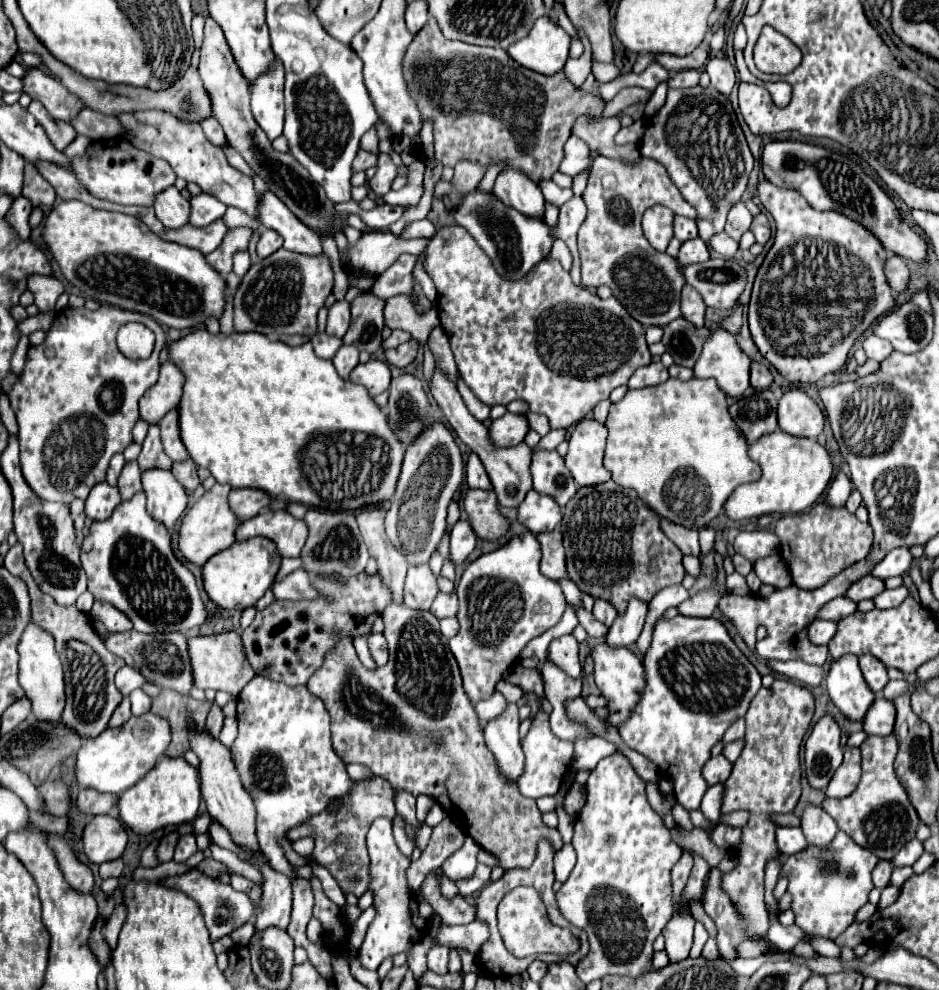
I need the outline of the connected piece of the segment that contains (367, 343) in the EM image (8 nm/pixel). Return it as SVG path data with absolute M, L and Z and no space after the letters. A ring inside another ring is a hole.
M360 294L352 302L352 322L348 332L344 334L344 344L356 344L360 352L374 354L382 342L382 318L384 300L372 294Z

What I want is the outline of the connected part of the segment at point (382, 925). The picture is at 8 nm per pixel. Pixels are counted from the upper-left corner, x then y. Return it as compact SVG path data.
M378 818L372 822L372 826L368 830L368 852L370 852L370 860L372 860L370 890L374 892L376 916L370 922L366 938L358 950L358 960L366 970L378 970L378 966L388 956L410 950L410 946L424 934L426 920L422 920L418 916L418 902L414 900L414 894L410 894L410 888L406 884L404 872L410 862L398 850L396 842L394 842L392 820Z

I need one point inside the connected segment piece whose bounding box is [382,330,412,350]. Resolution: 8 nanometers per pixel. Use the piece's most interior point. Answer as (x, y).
(397, 337)

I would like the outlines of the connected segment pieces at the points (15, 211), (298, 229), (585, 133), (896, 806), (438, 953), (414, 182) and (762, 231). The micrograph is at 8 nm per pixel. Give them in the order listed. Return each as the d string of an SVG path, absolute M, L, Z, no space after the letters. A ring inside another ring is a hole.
M20 196L20 198L16 198L16 200L12 202L10 212L4 216L4 218L8 220L8 224L18 232L20 240L28 240L28 236L30 236L30 226L28 226L28 216L30 216L30 212L32 212L30 202L28 202L24 196Z
M272 192L260 194L258 220L262 226L276 230L284 238L284 248L302 254L322 254L316 232L304 228L304 224L300 224L300 220L296 220L296 216L288 212L286 204L280 202L278 196L274 196Z
M580 116L576 118L576 124L572 126L572 134L582 138L592 150L598 150L602 156L632 160L632 162L638 160L640 152L636 144L626 144L626 146L614 144L614 136L618 130L620 130L618 116L610 116L610 118Z
M868 736L860 750L862 775L856 790L846 798L824 798L822 808L836 820L838 828L844 830L856 844L870 850L878 858L890 860L908 840L914 838L920 818L918 812L912 808L912 802L908 800L908 794L900 786L892 768L898 750L896 736Z
M434 946L428 952L428 970L436 974L448 974L448 948L446 946Z
M416 158L410 166L410 174L408 174L408 184L398 190L398 192L388 192L384 194L384 202L386 204L398 204L398 206L414 206L418 204L420 196L422 196L422 176L424 176L424 162L420 158Z
M762 212L758 216L754 216L750 232L756 236L756 242L760 242L760 244L768 242L768 238L770 238L770 224L768 224L768 218Z

